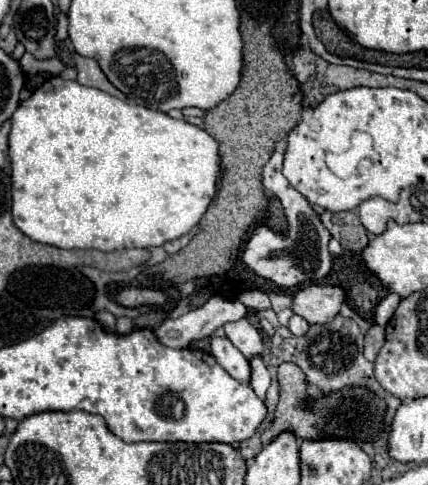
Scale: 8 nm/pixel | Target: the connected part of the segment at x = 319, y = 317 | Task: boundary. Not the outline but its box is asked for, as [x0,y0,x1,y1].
[293,284,343,324]

